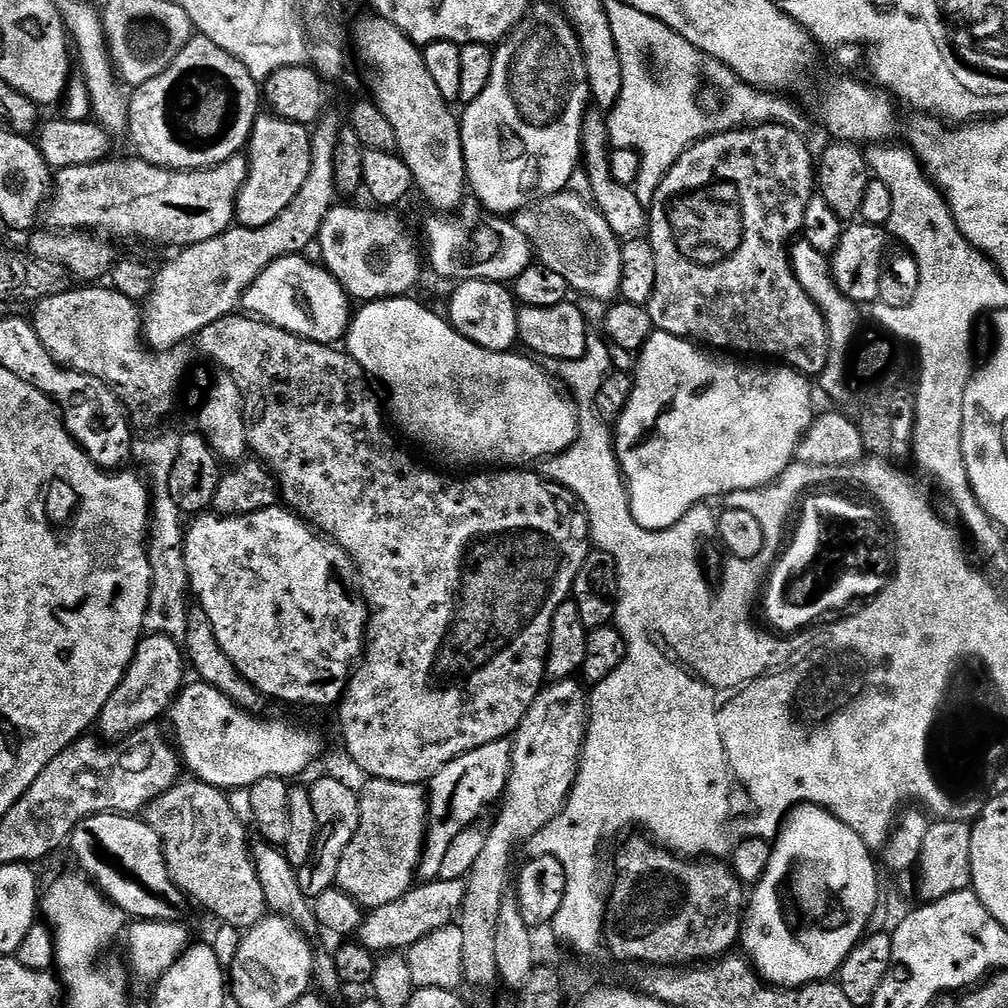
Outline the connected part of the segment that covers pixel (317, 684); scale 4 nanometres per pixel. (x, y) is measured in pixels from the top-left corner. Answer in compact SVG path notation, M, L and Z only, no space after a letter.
M287 506L263 508L245 516L218 516L209 510L197 515L193 520L196 521L193 524L191 521L184 533L184 562L188 587L195 603L206 614L206 618L210 618L214 638L218 638L218 646L226 650L226 658L230 658L230 662L238 666L240 673L259 690L261 697L273 696L274 699L285 700L288 704L313 704L316 708L324 708L327 704L339 705L354 671L354 665L361 659L362 649L366 644L368 622L366 596L358 579L356 563L348 557L346 550L342 550L342 546L338 546L335 540L321 534Z

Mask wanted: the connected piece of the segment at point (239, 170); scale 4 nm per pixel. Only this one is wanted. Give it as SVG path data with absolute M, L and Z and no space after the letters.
M243 155L232 156L212 168L195 170L159 168L139 158L112 159L105 158L98 164L61 168L55 173L42 212L43 219L48 219L49 229L87 230L93 234L107 234L109 237L137 236L152 244L173 244L173 249L179 250L189 244L206 242L233 227L236 220L236 196L248 176L248 162Z

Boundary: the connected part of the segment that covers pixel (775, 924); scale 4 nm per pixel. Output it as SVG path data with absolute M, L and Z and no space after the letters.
M801 806L792 809L788 813L779 836L776 837L771 845L769 854L769 864L766 866L764 876L761 877L759 883L751 889L752 901L747 901L746 915L742 920L742 949L743 955L750 961L752 968L756 970L761 980L769 986L778 988L802 988L806 984L815 984L824 982L829 979L828 976L828 956L836 956L835 958L843 958L847 956L848 949L853 942L859 941L862 936L860 927L864 923L873 919L874 913L877 911L876 899L880 896L880 880L876 877L876 864L872 861L873 853L862 842L862 838L858 838L858 834L854 834L854 830L850 830L836 816L831 816L825 808L814 808L811 806Z

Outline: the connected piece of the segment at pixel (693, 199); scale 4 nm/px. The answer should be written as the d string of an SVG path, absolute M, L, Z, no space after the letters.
M757 124L746 128L720 130L715 134L709 134L685 150L682 158L678 158L678 162L668 172L668 177L671 179L670 185L672 184L673 188L661 187L658 196L659 199L662 198L668 203L668 228L672 231L672 240L676 243L677 254L680 255L680 265L677 268L672 266L665 272L663 269L663 279L665 276L671 281L669 284L657 283L654 294L647 302L646 307L655 331L665 332L683 340L699 342L709 349L725 348L728 352L741 352L744 356L765 356L768 359L765 361L779 362L781 365L796 369L797 372L809 378L819 377L820 373L823 372L828 365L828 353L830 351L828 327L818 310L818 306L809 298L806 290L802 290L798 278L792 272L789 252L790 241L804 227L806 206L814 195L814 152L812 156L806 141L808 140L803 135L787 128L786 125Z

